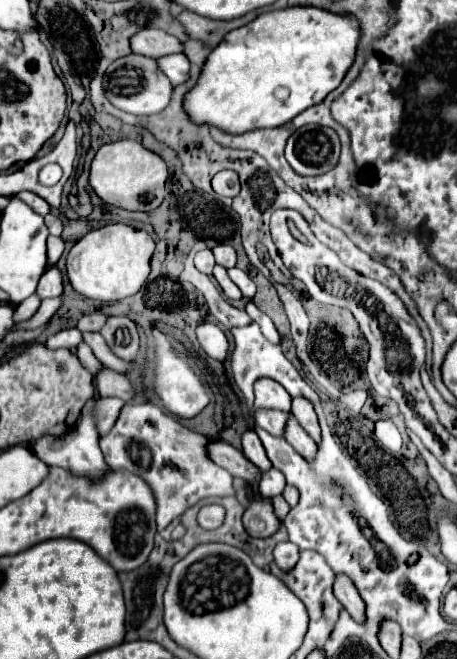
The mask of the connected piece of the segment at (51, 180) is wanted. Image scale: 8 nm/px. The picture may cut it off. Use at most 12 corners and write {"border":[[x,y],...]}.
{"border":[[46,165],[38,173],[42,185],[56,185],[60,165]]}

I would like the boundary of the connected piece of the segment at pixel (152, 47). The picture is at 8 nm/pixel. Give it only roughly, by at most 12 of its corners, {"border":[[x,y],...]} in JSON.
{"border":[[144,29],[130,49],[158,59],[180,53],[182,43],[160,29]]}

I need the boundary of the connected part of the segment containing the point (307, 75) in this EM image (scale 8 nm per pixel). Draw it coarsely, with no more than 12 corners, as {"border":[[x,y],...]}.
{"border":[[262,13],[184,95],[194,125],[280,127],[340,85],[358,23]]}

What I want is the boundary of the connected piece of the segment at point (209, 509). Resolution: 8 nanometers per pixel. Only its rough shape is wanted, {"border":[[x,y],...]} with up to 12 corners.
{"border":[[204,505],[198,513],[202,529],[218,529],[224,523],[222,505]]}

